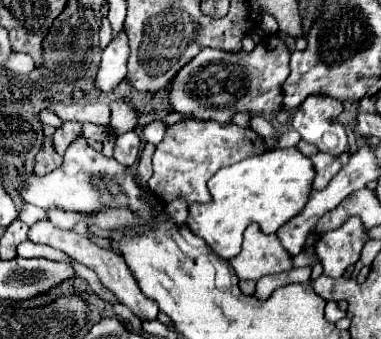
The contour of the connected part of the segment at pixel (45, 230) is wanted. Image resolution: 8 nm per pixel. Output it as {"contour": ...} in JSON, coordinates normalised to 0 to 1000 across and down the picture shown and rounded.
{"contour":[[[115,643],[115,649],[94,655],[89,667],[79,667],[79,678],[73,678],[73,708],[89,714],[89,720],[121,720],[121,726],[136,726],[136,732],[147,732],[147,737],[163,737],[163,743],[178,749],[189,767],[199,767],[199,773],[210,773],[210,779],[241,791],[241,796],[262,814],[268,838],[273,838],[289,861],[299,861],[299,867],[310,873],[310,885],[315,885],[325,903],[336,903],[362,938],[373,938],[373,944],[404,944],[404,938],[409,938],[409,926],[415,926],[409,891],[394,885],[394,879],[378,879],[373,855],[367,855],[362,838],[357,838],[357,820],[346,814],[341,791],[331,785],[325,761],[315,761],[310,743],[262,732],[262,726],[252,726],[236,702],[210,696],[210,690],[199,690],[199,684],[189,684],[189,678],[157,678],[157,673],[147,673],[126,643]]]}

